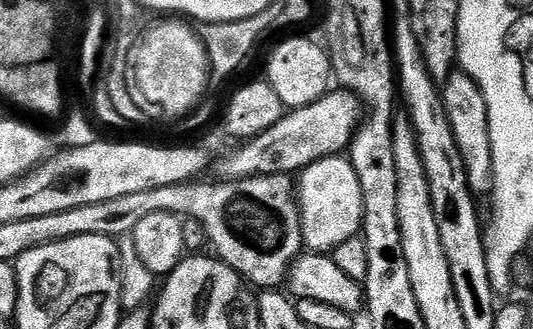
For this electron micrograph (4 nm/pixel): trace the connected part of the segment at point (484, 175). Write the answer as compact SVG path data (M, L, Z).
M454 70L440 89L441 101L447 114L447 122L455 134L455 142L467 172L469 188L475 194L492 193L493 159L491 158L491 134L489 133L489 115L483 90L466 72Z

